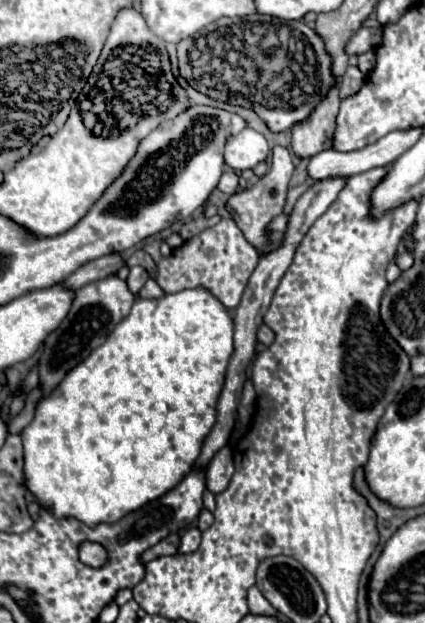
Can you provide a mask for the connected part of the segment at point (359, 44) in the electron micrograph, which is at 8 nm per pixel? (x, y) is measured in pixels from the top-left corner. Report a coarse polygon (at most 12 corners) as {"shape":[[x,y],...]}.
{"shape":[[361,28],[347,44],[347,54],[375,50],[383,28]]}

